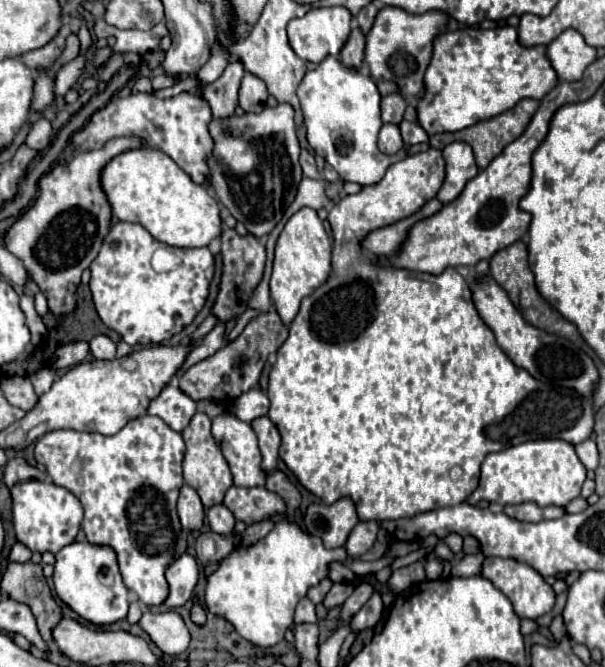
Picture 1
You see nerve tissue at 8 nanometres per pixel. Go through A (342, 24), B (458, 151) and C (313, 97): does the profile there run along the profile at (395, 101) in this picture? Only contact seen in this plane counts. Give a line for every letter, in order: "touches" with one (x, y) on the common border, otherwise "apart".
A: apart
B: apart
C: touches (380, 110)

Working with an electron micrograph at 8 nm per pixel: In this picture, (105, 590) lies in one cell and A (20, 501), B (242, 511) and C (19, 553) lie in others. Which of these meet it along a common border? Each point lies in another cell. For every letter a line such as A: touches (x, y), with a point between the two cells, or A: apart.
A: touches (64, 545)
B: apart
C: apart

